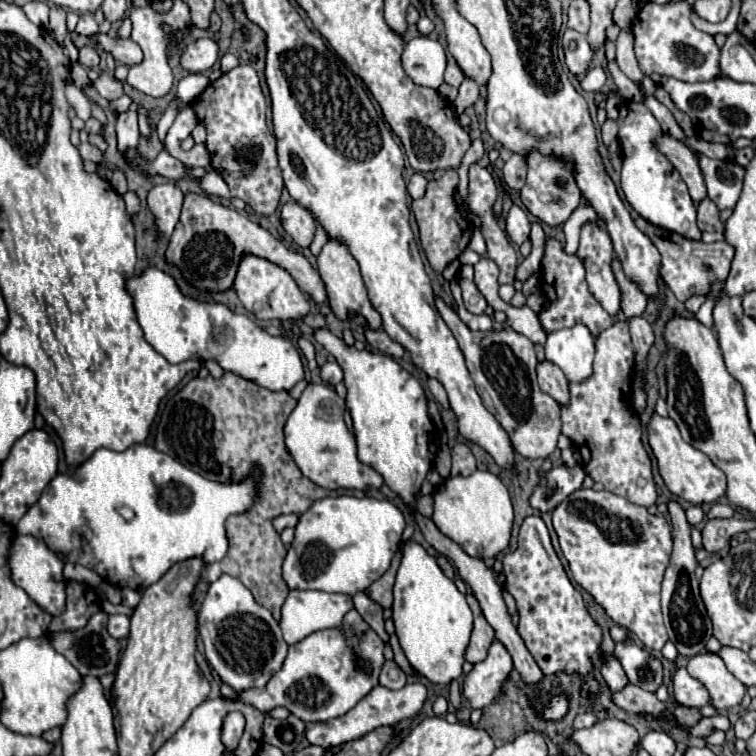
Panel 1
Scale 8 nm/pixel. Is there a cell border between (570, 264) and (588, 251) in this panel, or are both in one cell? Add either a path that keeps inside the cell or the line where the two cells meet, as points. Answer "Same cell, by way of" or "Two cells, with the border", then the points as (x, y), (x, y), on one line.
Two cells, with the border (576, 254), (577, 257), (583, 260), (586, 269), (586, 280), (593, 297), (597, 299), (601, 307), (609, 315), (613, 316)

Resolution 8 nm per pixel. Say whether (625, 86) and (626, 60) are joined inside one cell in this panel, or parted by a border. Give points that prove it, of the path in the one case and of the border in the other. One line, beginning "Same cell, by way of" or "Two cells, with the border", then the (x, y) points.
Two cells, with the border (616, 60), (619, 69), (638, 88), (642, 89)

